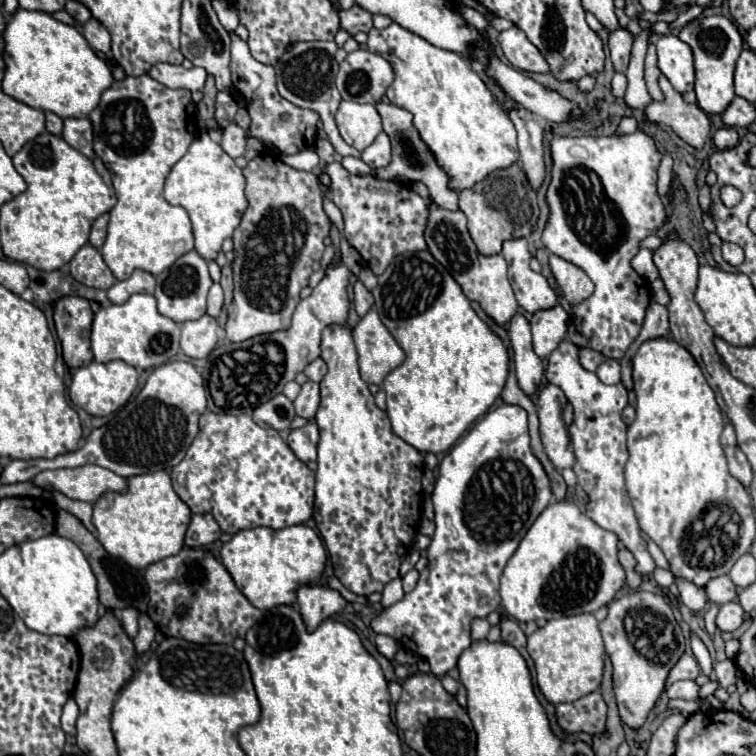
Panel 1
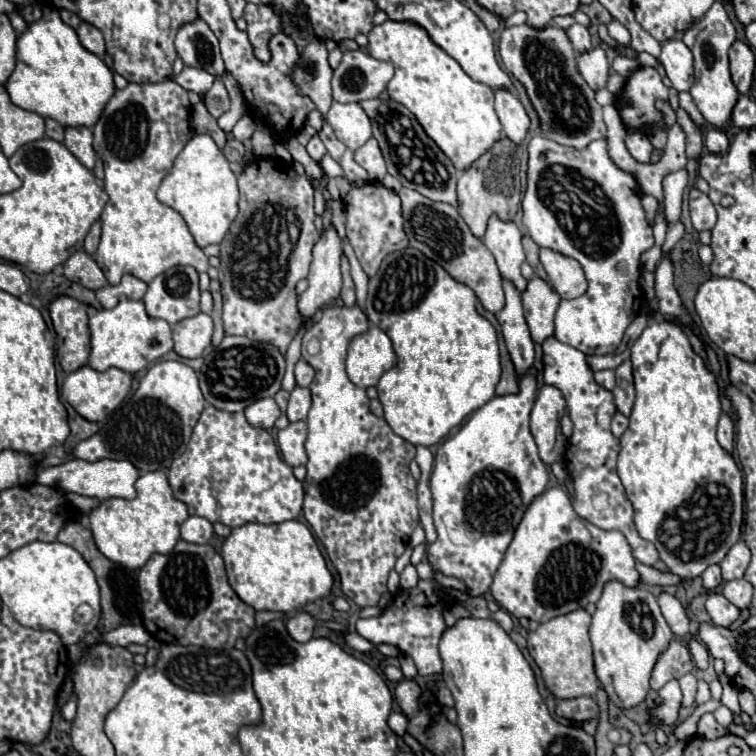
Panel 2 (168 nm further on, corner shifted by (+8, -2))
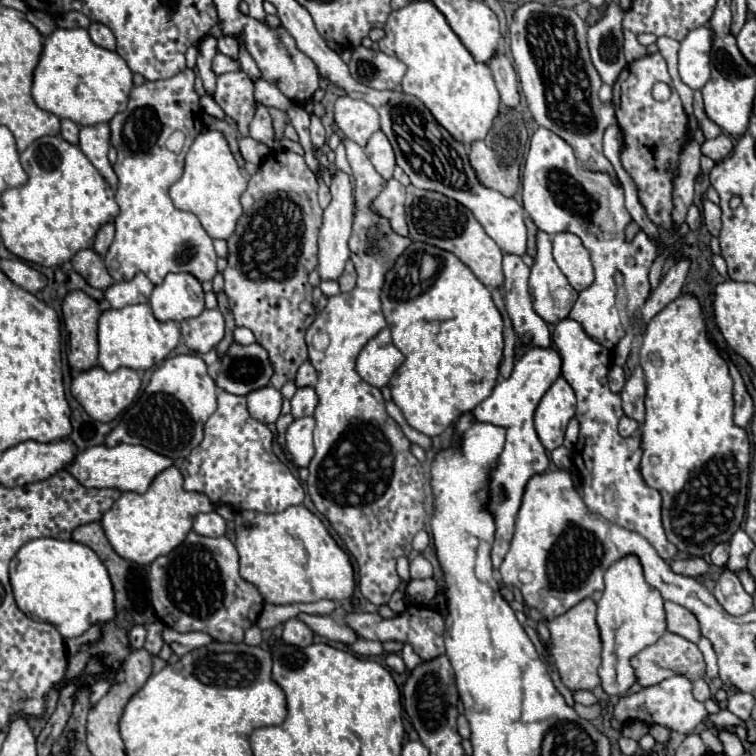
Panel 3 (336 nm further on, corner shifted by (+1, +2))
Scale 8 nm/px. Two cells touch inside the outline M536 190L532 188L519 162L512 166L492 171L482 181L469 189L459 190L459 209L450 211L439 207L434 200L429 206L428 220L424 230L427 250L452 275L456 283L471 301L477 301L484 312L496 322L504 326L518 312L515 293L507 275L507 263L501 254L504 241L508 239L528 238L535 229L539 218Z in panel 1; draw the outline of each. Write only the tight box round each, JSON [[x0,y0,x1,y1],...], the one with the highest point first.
[[459,162,539,255],[424,200,518,326]]

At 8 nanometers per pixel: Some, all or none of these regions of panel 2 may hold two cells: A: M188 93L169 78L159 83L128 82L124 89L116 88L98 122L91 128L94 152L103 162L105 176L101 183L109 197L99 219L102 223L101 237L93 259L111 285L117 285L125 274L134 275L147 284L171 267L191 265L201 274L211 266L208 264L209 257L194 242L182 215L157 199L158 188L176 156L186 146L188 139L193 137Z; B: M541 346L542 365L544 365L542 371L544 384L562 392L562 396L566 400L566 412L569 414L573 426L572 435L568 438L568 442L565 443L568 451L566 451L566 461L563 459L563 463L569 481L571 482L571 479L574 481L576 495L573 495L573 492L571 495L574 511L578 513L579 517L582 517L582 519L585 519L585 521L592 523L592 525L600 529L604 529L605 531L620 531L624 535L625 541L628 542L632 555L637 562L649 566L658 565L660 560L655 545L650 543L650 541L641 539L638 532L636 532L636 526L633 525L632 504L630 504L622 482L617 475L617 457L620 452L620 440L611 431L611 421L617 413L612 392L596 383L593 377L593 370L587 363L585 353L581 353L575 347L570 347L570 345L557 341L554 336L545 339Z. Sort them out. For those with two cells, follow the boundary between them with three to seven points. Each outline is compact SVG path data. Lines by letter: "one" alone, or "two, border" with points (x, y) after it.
A: one
B: one

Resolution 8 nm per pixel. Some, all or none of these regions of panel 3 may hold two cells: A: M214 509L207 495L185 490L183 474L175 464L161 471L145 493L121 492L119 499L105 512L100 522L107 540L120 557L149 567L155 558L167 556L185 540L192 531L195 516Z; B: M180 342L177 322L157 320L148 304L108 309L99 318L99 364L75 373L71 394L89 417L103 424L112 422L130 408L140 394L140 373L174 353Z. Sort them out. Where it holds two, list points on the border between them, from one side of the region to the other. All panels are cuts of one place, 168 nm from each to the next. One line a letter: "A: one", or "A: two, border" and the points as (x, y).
A: one
B: two, border (97, 364), (107, 371), (126, 366), (139, 373)

